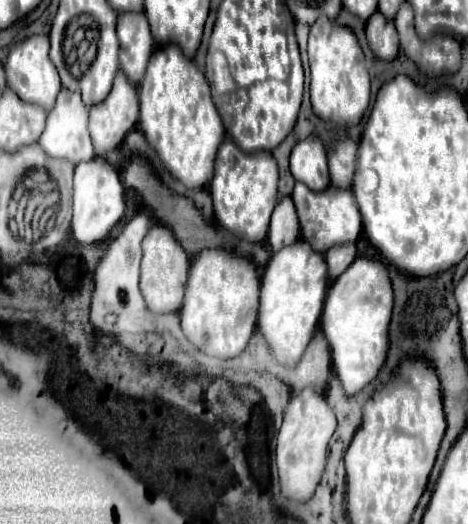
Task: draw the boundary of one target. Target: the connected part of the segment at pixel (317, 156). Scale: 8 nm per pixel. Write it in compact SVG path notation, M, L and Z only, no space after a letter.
M318 136L300 140L290 156L290 172L296 180L310 186L310 190L324 190L330 184L326 150Z

